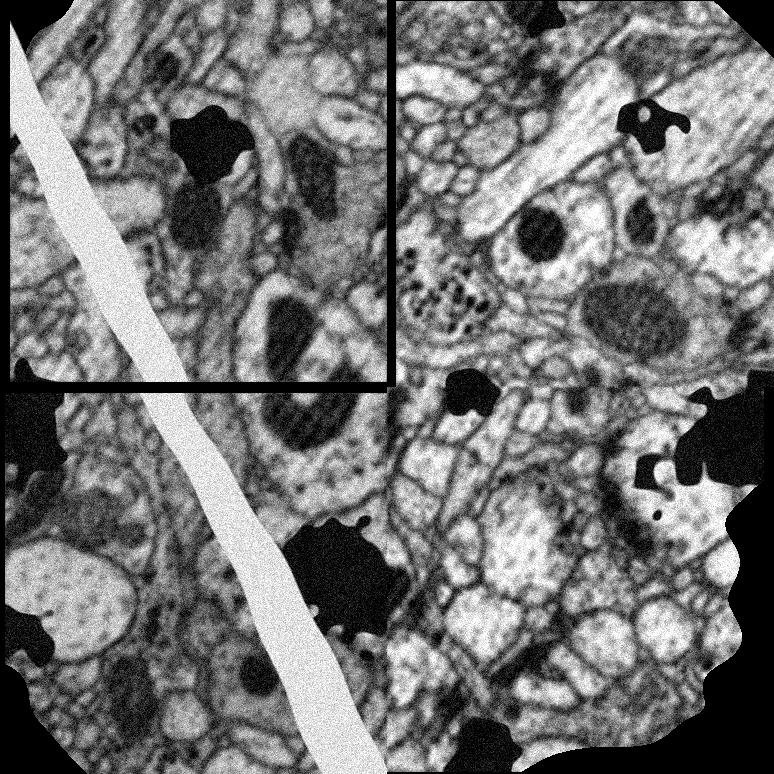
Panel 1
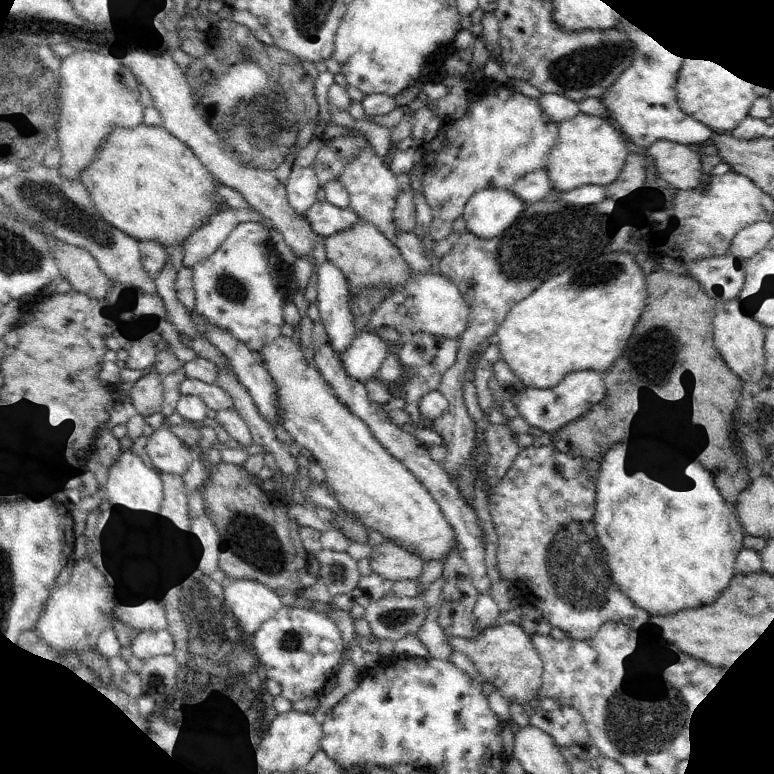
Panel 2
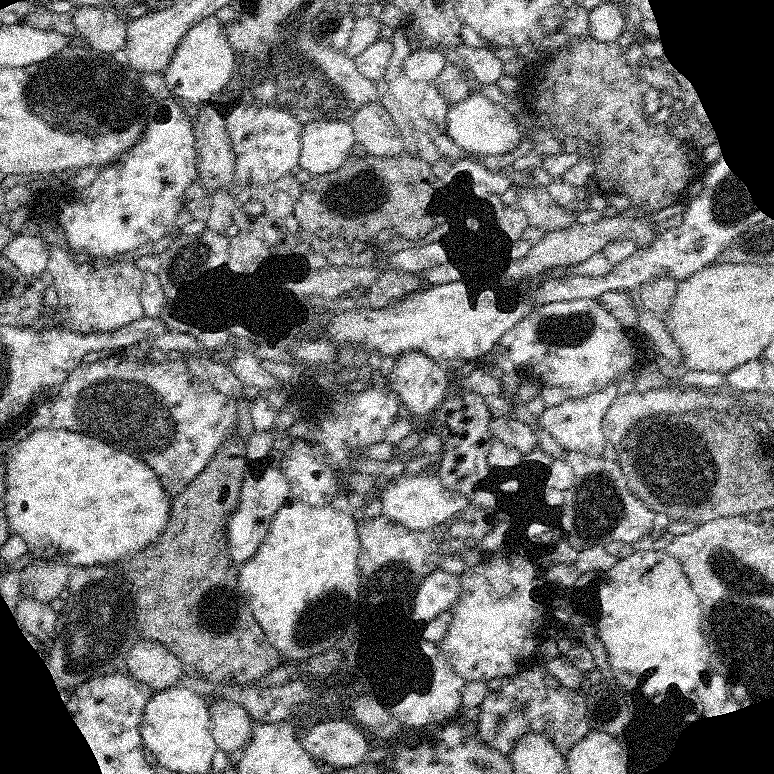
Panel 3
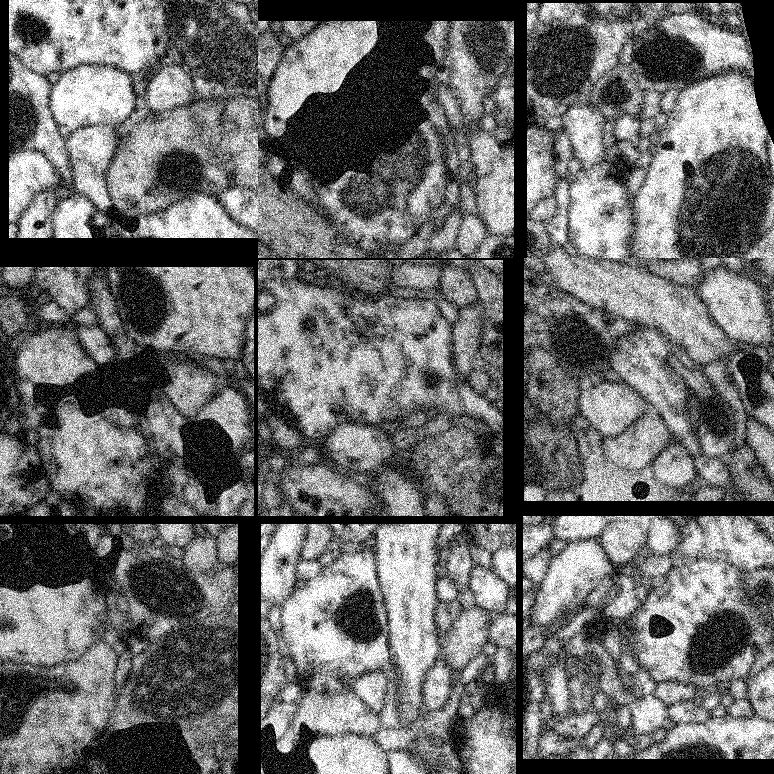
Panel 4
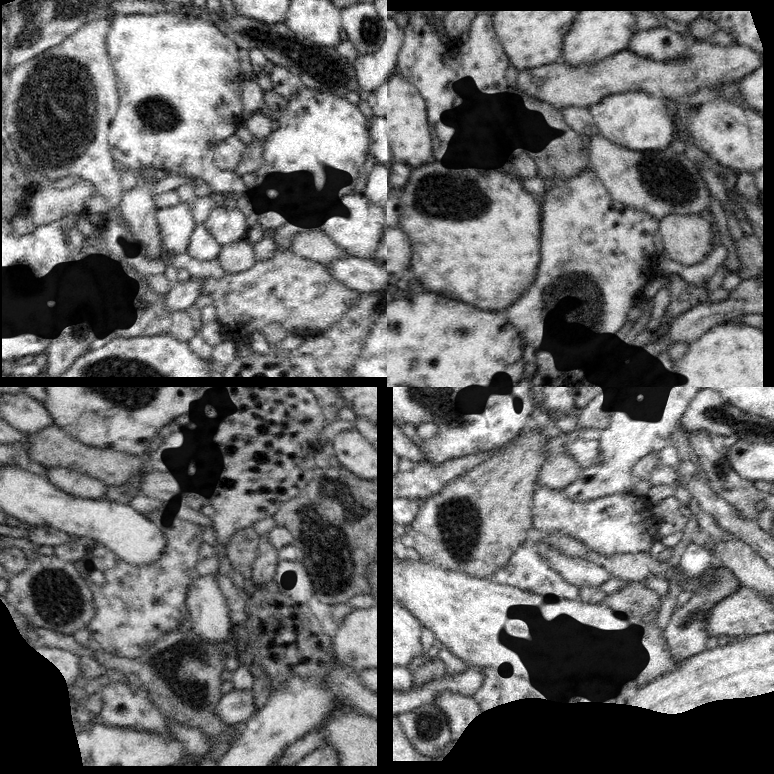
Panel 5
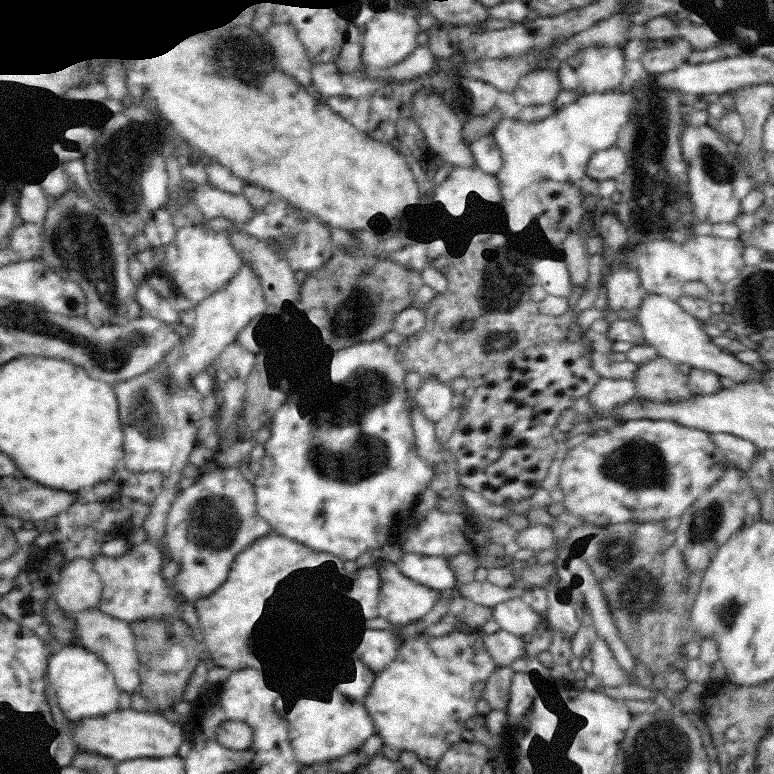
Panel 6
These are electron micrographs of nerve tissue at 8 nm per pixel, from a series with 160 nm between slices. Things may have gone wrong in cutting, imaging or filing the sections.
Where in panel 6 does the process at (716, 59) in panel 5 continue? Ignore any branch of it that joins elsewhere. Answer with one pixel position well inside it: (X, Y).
(123, 736)

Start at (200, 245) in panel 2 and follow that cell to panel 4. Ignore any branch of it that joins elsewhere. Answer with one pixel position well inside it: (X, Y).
(276, 571)

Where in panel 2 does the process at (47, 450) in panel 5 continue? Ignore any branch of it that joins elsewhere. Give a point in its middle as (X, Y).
(147, 396)

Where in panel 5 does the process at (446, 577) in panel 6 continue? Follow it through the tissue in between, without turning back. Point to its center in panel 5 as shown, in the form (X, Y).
(359, 273)

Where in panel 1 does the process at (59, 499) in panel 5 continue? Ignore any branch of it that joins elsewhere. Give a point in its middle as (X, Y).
(449, 87)

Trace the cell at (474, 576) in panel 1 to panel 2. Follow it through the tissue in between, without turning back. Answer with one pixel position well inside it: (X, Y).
(488, 212)

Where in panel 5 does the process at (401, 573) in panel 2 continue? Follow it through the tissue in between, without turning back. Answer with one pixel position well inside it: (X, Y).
(558, 472)

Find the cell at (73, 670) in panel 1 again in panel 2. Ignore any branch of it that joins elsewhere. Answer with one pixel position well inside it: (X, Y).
(765, 509)

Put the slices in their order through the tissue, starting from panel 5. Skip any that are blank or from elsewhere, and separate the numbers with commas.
5, 6, 1, 4, 3, 2

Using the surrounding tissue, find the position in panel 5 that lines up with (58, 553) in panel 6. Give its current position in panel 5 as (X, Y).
(704, 248)

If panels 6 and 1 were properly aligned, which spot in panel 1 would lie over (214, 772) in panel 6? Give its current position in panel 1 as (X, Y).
(434, 725)

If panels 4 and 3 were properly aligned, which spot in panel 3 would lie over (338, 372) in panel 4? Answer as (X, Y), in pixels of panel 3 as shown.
(348, 398)

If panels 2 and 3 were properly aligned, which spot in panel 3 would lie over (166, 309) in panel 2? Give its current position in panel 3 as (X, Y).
(591, 270)

